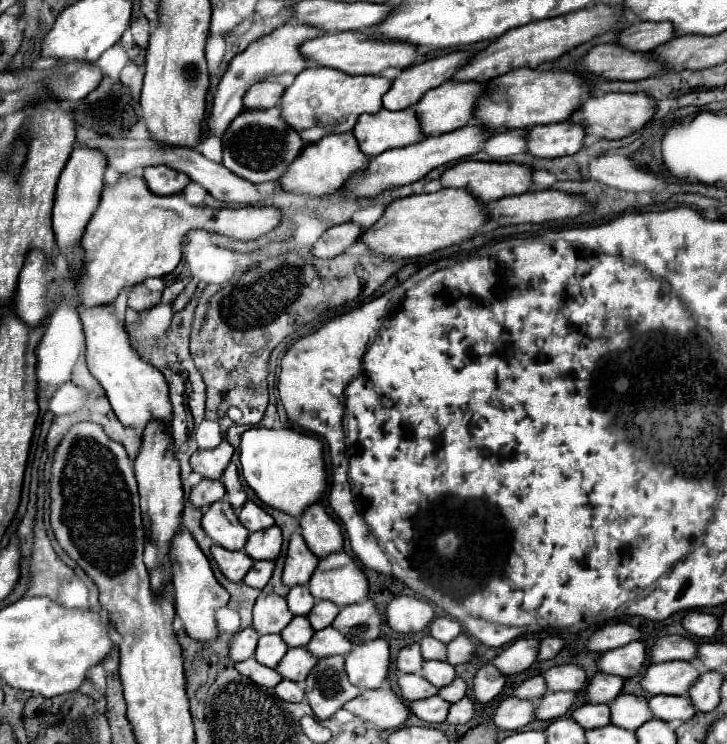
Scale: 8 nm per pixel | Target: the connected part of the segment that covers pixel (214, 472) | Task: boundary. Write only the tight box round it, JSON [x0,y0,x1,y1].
[190,438,234,480]

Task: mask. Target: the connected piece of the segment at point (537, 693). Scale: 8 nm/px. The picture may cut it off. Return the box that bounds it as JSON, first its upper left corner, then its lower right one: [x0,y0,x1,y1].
[514,676,548,702]

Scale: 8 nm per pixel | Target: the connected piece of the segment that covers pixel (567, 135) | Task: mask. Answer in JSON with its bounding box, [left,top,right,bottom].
[528,120,586,158]

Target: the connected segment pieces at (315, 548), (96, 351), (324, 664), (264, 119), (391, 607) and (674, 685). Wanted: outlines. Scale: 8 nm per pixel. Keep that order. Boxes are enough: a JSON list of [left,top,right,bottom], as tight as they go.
[[300,502,344,558],[80,306,172,434],[306,656,360,720],[222,106,306,184],[386,596,434,634],[642,660,700,696]]

